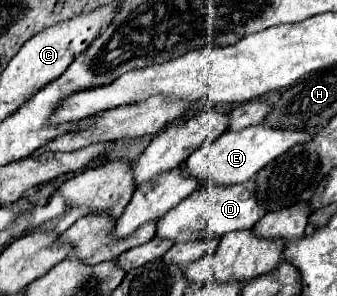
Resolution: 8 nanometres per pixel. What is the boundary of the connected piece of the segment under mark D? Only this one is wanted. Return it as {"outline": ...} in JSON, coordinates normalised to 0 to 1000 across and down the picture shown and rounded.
{"outline":[[[754,608],[682,635],[641,635],[629,622],[617,635],[582,635],[552,676],[540,676],[522,703],[510,703],[499,730],[469,743],[463,804],[493,804],[528,824],[564,811],[617,811],[700,777],[742,777],[783,730],[783,703],[760,689],[754,655],[760,655]]]}

